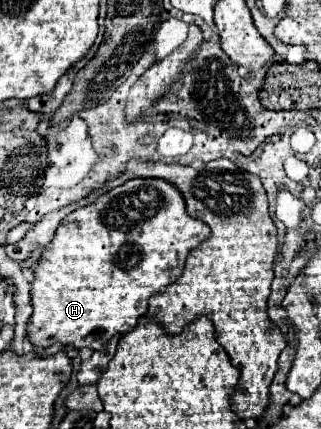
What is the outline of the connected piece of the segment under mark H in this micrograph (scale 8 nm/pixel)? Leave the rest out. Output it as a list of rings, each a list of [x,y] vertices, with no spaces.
[[[136,177],[136,179],[128,179],[126,183],[102,193],[94,203],[86,205],[86,207],[80,207],[76,209],[74,213],[70,213],[62,223],[60,223],[60,229],[56,229],[54,233],[54,239],[50,241],[50,245],[44,249],[42,257],[40,257],[40,263],[38,263],[38,269],[34,271],[34,283],[32,283],[32,307],[34,307],[34,313],[30,317],[30,323],[28,323],[28,337],[32,341],[32,345],[38,345],[38,347],[50,347],[50,345],[72,345],[76,349],[82,349],[82,347],[88,347],[92,351],[100,351],[102,347],[106,347],[106,343],[114,337],[114,335],[124,335],[128,331],[132,331],[138,323],[138,319],[148,311],[148,299],[154,295],[154,293],[162,293],[162,289],[166,289],[168,285],[172,285],[180,275],[182,275],[182,269],[184,269],[184,263],[186,263],[186,257],[190,255],[190,251],[194,247],[198,247],[202,241],[206,241],[210,237],[210,227],[204,223],[204,221],[198,221],[194,217],[190,217],[186,213],[186,201],[182,199],[182,193],[178,191],[178,187],[174,187],[172,183],[168,181],[162,181],[162,179],[142,179],[142,177]]]

